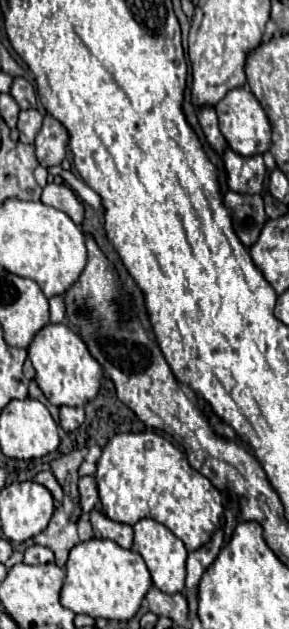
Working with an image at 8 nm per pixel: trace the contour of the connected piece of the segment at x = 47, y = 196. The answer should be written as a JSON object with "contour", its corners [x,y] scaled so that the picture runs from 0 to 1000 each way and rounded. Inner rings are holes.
{"contour":[[[159,293],[138,318],[152,324],[173,324],[173,328],[228,337],[256,350],[256,356],[284,359],[291,328],[284,328],[284,321],[270,321],[263,308],[228,293]]]}

